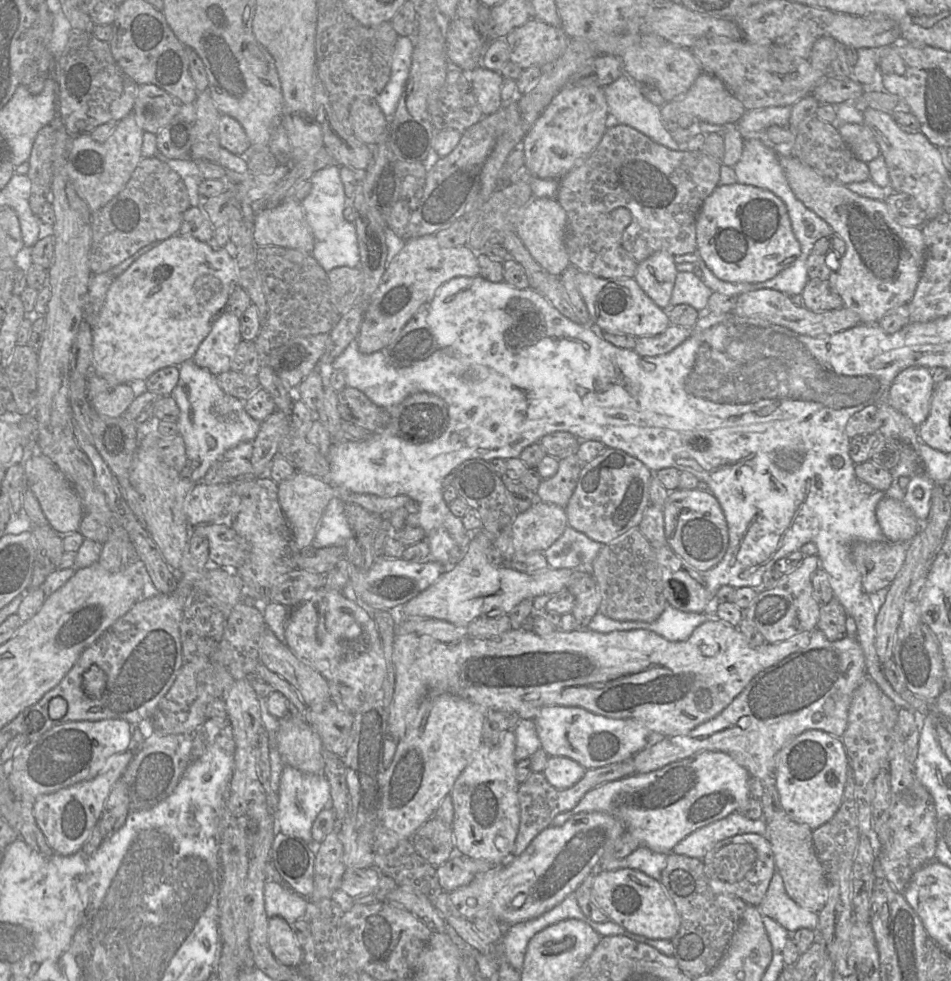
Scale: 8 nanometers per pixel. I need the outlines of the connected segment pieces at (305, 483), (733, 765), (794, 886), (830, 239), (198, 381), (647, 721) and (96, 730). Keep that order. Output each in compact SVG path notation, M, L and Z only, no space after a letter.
M296 472L291 478L278 483L279 504L301 551L310 548L325 508L334 497L335 489L326 480L303 472Z
M701 751L657 770L645 774L633 774L591 789L573 809L558 814L551 825L561 826L573 815L581 812L603 812L620 820L626 829L625 832L630 833L640 845L668 855L677 843L693 831L720 820L742 807L751 797L749 781L748 770L727 753Z
M784 809L775 812L772 819L766 819L768 840L774 854L776 871L781 875L788 896L800 907L819 913L828 896L828 885L823 867L819 862L812 841L812 829L793 821Z
M836 233L817 240L806 262L809 279L827 280L845 250L844 240Z
M192 360L179 365L179 380L170 396L176 400L180 409L177 421L179 434L185 441L192 470L195 469L191 476L195 483L205 477L215 462L223 460L227 450L241 442L252 442L260 429L261 422L254 420L245 411L245 400L224 393L218 385L216 375L197 366Z
M368 609L371 617L376 623L381 646L383 649L386 668L388 673L388 686L394 685L394 699L389 707L389 739L398 742L406 733L406 728L410 724L425 699L434 699L441 694L452 694L463 698L473 704L478 705L482 710L499 710L499 711L514 711L517 713L521 708L541 708L544 706L567 706L580 707L594 714L599 714L607 718L613 719L634 719L642 723L646 728L653 732L657 737L684 735L689 733L698 725L712 719L723 711L736 696L738 696L750 681L760 672L779 663L790 654L806 647L810 642L810 633L800 633L788 640L769 644L765 643L758 647L752 647L746 641L744 635L730 624L723 622L717 618L711 618L698 626L691 636L682 642L671 642L663 637L655 634L652 631L637 629L630 631L613 631L609 633L599 633L595 631L584 629L577 629L571 632L554 631L547 636L539 636L533 631L527 632L525 630L509 630L499 636L491 637L465 637L463 639L451 642L442 643L429 636L418 636L414 633L397 634L398 618L394 613L388 610Z
M123 719L66 722L52 727L16 751L11 759L9 785L16 796L31 796L35 799L40 795L50 794L73 784L93 779L110 756L131 750L131 747L131 724Z

